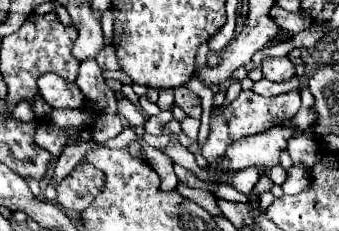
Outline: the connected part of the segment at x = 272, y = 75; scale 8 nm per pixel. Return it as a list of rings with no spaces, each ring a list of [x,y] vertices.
[[[265,58],[261,68],[265,78],[271,82],[287,82],[295,76],[295,66],[289,58]]]

